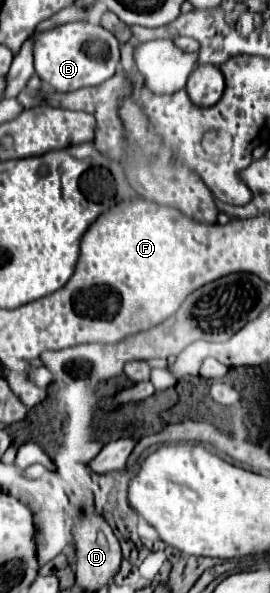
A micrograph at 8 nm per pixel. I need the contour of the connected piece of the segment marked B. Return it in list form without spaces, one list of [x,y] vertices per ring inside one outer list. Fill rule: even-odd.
[[[68,22],[34,38],[34,68],[46,86],[54,92],[74,92],[86,86],[98,86],[116,74],[120,62],[118,40],[112,32],[94,22]]]

